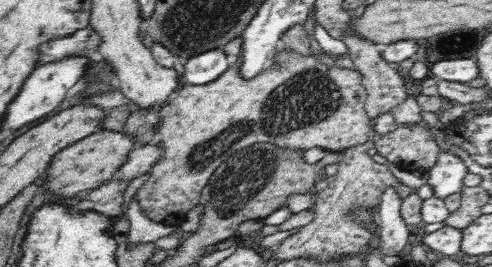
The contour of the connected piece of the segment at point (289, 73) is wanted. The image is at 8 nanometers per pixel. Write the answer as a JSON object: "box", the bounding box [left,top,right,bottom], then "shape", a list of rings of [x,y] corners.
{"box":[136,45,440,226],"shape":[[[280,45],[269,57],[266,68],[252,78],[244,78],[242,65],[244,58],[240,55],[221,76],[210,83],[179,86],[169,95],[168,105],[158,113],[160,125],[157,139],[163,146],[164,154],[152,167],[150,180],[136,193],[142,212],[146,212],[150,220],[172,226],[182,223],[187,213],[199,205],[204,185],[208,185],[221,163],[242,147],[260,142],[288,149],[308,150],[316,147],[326,151],[343,151],[372,138],[379,155],[406,171],[429,171],[435,165],[440,148],[425,124],[409,127],[396,125],[390,135],[383,138],[376,136],[365,114],[367,91],[361,82],[362,74],[356,68],[328,65],[322,62],[317,52],[300,54]]]}

